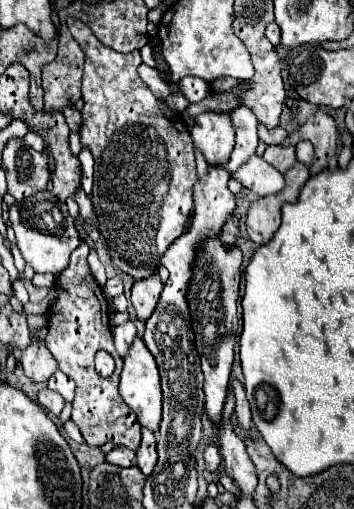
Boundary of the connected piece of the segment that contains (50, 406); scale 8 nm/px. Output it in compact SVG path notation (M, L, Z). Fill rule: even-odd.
M45 388L45 390L41 390L41 392L39 392L39 404L41 404L47 412L51 412L51 414L59 416L59 412L63 410L65 400L61 398L61 394L57 394L57 392L53 392L53 390Z

